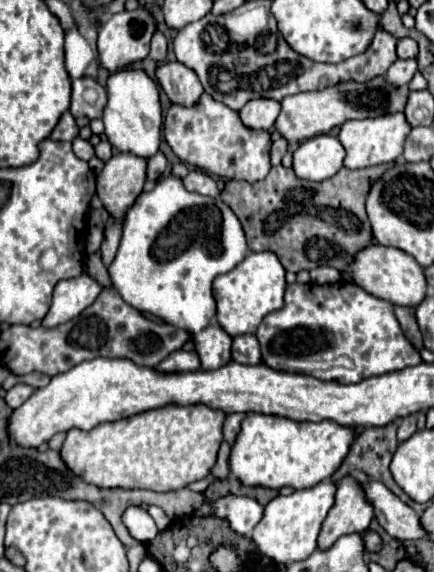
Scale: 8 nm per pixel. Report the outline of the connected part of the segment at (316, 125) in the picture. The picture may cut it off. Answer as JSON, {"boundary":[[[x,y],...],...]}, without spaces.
{"boundary":[[[378,75],[366,83],[356,81],[344,81],[332,87],[326,87],[322,91],[308,91],[308,93],[296,93],[282,101],[282,111],[276,119],[276,127],[288,141],[306,141],[316,135],[330,133],[334,127],[340,127],[342,123],[350,119],[370,119],[370,117],[382,117],[382,115],[394,115],[402,113],[406,107],[408,95],[400,93],[398,87],[394,87],[386,77]]]}

